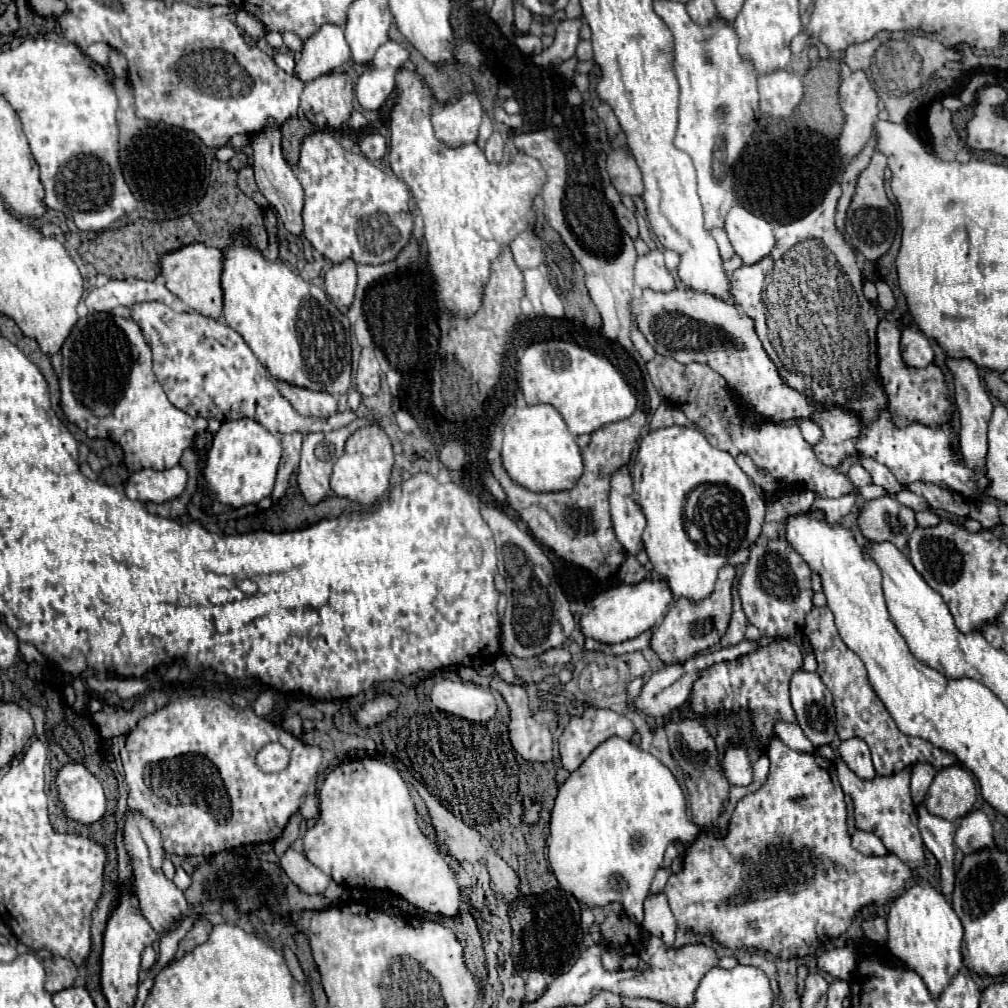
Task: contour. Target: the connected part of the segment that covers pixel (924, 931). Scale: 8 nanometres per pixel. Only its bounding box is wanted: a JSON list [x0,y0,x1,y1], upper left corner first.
[885,884,963,998]

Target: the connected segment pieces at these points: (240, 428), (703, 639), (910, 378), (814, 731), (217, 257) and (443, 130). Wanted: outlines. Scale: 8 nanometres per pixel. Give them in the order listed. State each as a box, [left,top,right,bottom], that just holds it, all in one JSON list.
[[205,418,279,508],[651,566,735,664],[877,320,953,428],[791,670,835,748],[161,244,223,318],[431,94,483,148]]

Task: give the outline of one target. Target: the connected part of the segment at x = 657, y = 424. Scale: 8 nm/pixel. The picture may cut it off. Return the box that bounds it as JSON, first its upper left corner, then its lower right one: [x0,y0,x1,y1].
[651,404,695,430]

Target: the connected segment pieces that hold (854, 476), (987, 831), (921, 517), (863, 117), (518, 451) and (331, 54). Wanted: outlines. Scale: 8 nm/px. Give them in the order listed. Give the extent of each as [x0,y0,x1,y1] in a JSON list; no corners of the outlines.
[[847,464,873,488],[955,810,995,856],[915,510,939,526],[839,70,879,158],[501,404,591,492],[295,24,351,82]]

